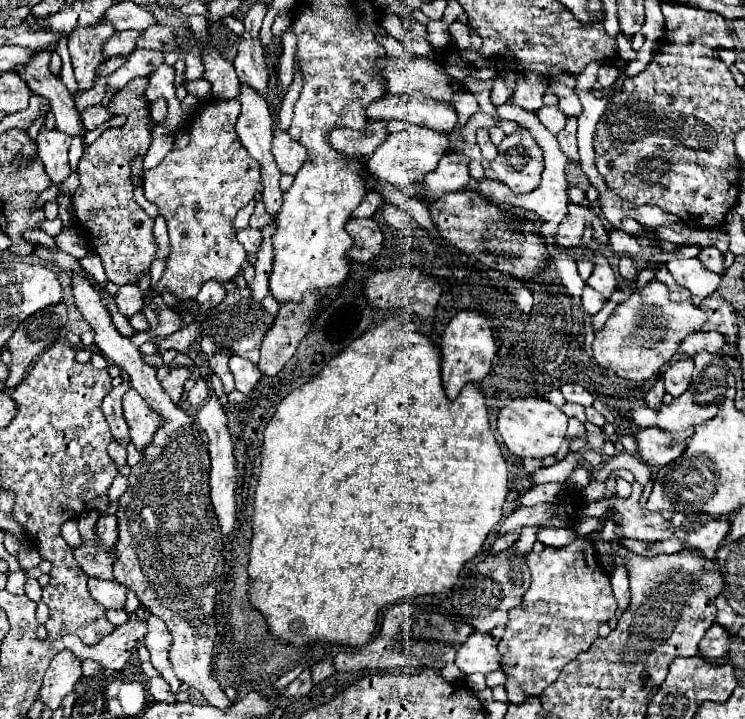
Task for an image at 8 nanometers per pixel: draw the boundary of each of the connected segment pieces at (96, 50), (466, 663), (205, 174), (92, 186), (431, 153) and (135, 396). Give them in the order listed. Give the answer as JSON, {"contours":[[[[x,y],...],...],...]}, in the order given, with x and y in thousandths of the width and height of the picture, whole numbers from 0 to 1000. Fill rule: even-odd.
{"contours":[[[[130,31],[130,33],[122,33],[122,36],[103,36],[103,42],[98,42],[93,47],[93,75],[95,75],[95,83],[98,83],[101,108],[103,108],[103,117],[106,117],[109,125],[119,125],[125,120],[128,95],[130,95],[133,86],[141,83],[136,78],[136,61],[141,56],[146,56],[152,50],[152,45],[154,45],[152,33],[146,33],[146,31]]],[[[635,879],[630,887],[613,901],[611,924],[621,937],[654,937],[670,929],[670,907],[664,890],[656,882]]],[[[289,136],[289,139],[281,139],[278,145],[264,147],[251,167],[256,197],[243,209],[227,211],[211,234],[197,236],[192,245],[195,275],[208,281],[213,287],[213,295],[219,295],[219,300],[224,306],[227,339],[230,339],[230,348],[224,356],[224,370],[221,370],[219,387],[211,395],[211,403],[224,401],[246,417],[262,414],[267,406],[267,398],[278,387],[307,392],[313,384],[321,381],[323,367],[332,359],[332,350],[315,331],[313,306],[315,306],[318,295],[334,278],[340,278],[340,273],[345,267],[353,264],[353,253],[350,253],[348,225],[342,220],[337,220],[337,214],[326,206],[326,200],[321,197],[321,189],[315,184],[318,161],[321,161],[321,142],[315,142],[315,139]]],[[[197,106],[179,108],[149,136],[144,153],[152,161],[168,161],[168,172],[141,181],[122,203],[114,206],[103,231],[106,261],[95,273],[101,314],[117,328],[119,348],[136,356],[144,387],[160,398],[184,395],[189,384],[200,381],[211,353],[205,303],[181,281],[181,256],[176,253],[179,223],[192,220],[205,195],[200,139],[195,134],[197,114]]],[[[549,172],[541,184],[522,186],[519,195],[511,203],[506,203],[506,209],[498,217],[493,217],[490,228],[493,228],[495,242],[501,242],[533,261],[541,261],[546,256],[562,253],[573,239],[584,236],[584,231],[589,228],[592,217],[600,211],[600,206],[603,206],[603,200],[600,200],[597,184]]],[[[173,540],[165,551],[165,570],[176,598],[176,615],[184,626],[192,626],[219,592],[219,581],[203,565],[197,565],[197,559],[192,559],[187,545],[179,540]]]]}

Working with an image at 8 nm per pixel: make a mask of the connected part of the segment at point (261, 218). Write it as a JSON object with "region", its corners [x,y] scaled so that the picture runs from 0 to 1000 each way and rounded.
{"region":[[[345,281],[342,295],[337,298],[334,314],[337,314],[337,317],[353,317],[353,314],[356,314],[361,306],[364,306],[364,300],[356,295],[356,284],[353,284],[353,281]]]}

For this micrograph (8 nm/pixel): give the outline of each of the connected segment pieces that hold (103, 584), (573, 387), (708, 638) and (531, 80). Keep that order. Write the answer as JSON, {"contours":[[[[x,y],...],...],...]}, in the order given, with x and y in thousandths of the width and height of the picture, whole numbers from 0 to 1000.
{"contours":[[[[119,804],[119,823],[138,846],[152,846],[152,848],[165,846],[170,829],[170,818],[162,809],[138,804]]],[[[756,534],[753,545],[756,545],[756,551],[758,551],[761,559],[774,559],[780,565],[793,565],[799,559],[799,551],[793,545],[788,545],[777,534]]],[[[957,868],[944,890],[938,893],[938,910],[949,915],[970,915],[979,907],[979,882],[968,876],[965,868]]],[[[697,100],[694,122],[686,138],[697,150],[718,156],[729,150],[729,131],[737,122],[737,108],[729,108],[718,100]]]]}

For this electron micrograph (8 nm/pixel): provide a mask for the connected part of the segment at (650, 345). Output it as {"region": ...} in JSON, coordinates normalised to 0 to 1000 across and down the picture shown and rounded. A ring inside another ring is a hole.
{"region":[[[874,389],[863,401],[863,409],[826,426],[812,453],[799,462],[796,492],[807,512],[823,515],[834,526],[868,529],[885,520],[893,501],[903,498],[909,478],[919,470],[919,465],[936,462],[946,445],[949,439],[938,426],[928,420],[903,420],[898,414],[898,401],[890,392]]]}

